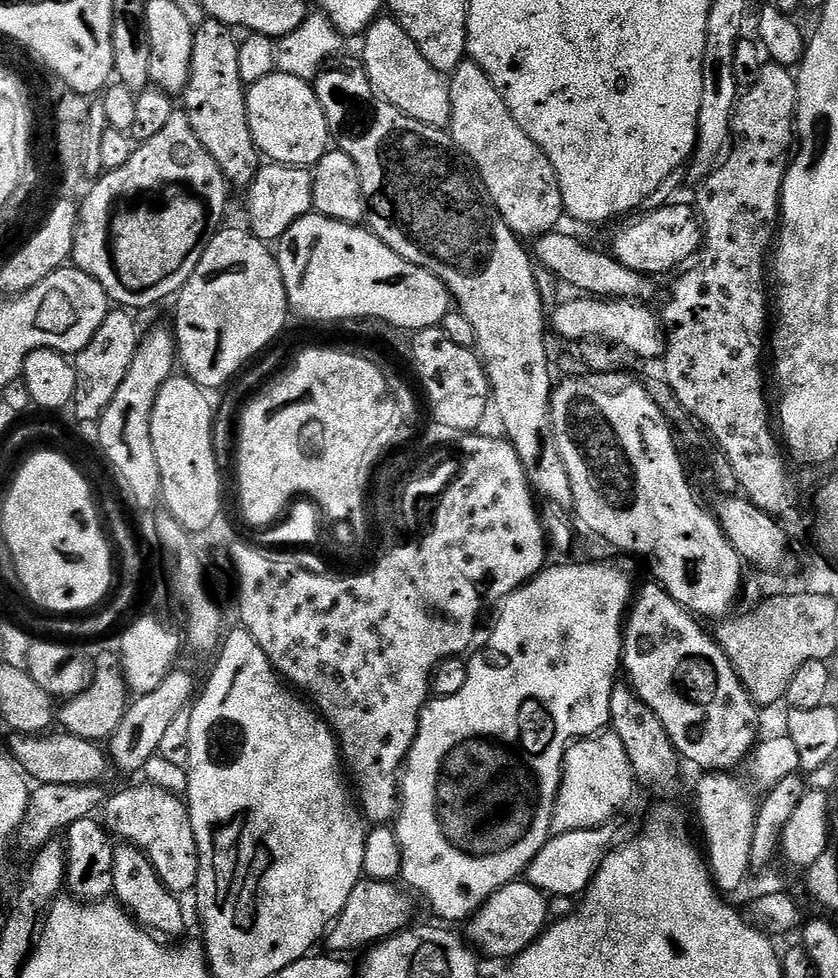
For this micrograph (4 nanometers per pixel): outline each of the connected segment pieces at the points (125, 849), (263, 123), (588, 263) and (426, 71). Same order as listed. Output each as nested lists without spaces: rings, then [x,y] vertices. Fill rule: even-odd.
[[[120,842],[111,851],[110,892],[112,888],[113,894],[116,895],[113,896],[115,903],[145,929],[161,937],[178,935],[184,928],[184,908],[176,901],[179,899],[172,889],[164,887],[152,864],[133,844]]]
[[[273,70],[247,85],[243,103],[244,118],[259,155],[261,152],[269,161],[293,166],[300,166],[308,155],[313,155],[316,135],[325,127],[324,111],[305,77]]]
[[[550,232],[540,237],[533,255],[539,262],[562,281],[578,288],[577,291],[597,298],[635,299],[639,297],[643,277],[614,259],[607,251],[592,250],[562,232]]]
[[[384,14],[373,19],[363,29],[364,45],[360,48],[360,60],[370,86],[390,106],[402,110],[410,118],[423,124],[447,125],[450,100],[445,77],[439,76],[437,65],[430,63],[420,53],[418,46],[402,30],[402,26],[391,15]]]

